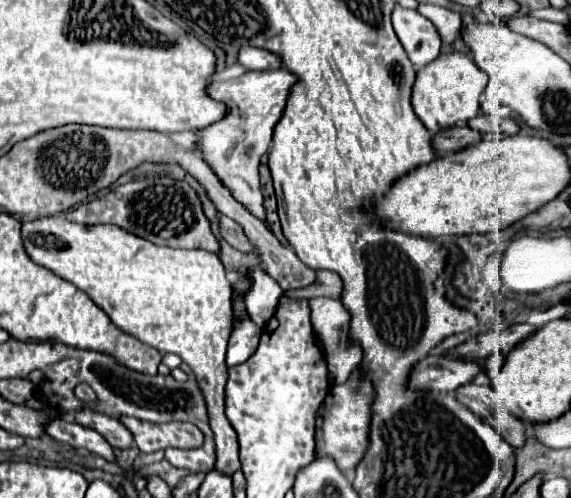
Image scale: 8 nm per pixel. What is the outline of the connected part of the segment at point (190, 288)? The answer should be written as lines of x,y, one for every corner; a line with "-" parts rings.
42,216
38,220
22,222
22,242
28,258
38,266
48,268
60,278
68,280
82,292
90,296
90,300
102,308
108,318
124,332
132,334
144,344
154,346
160,352
174,352
190,366
196,376
198,388
202,390
210,428
214,432
216,442
216,464
214,470
222,470
222,474
232,476
234,470
240,470
238,458
238,440
236,432
224,416
224,386
228,380
226,372
226,344
230,338
230,318
232,318
232,286
226,278
224,266
214,252
208,250
182,250
170,246
154,246
146,242
146,238
138,238
114,224
96,224
82,226
70,222
62,216

